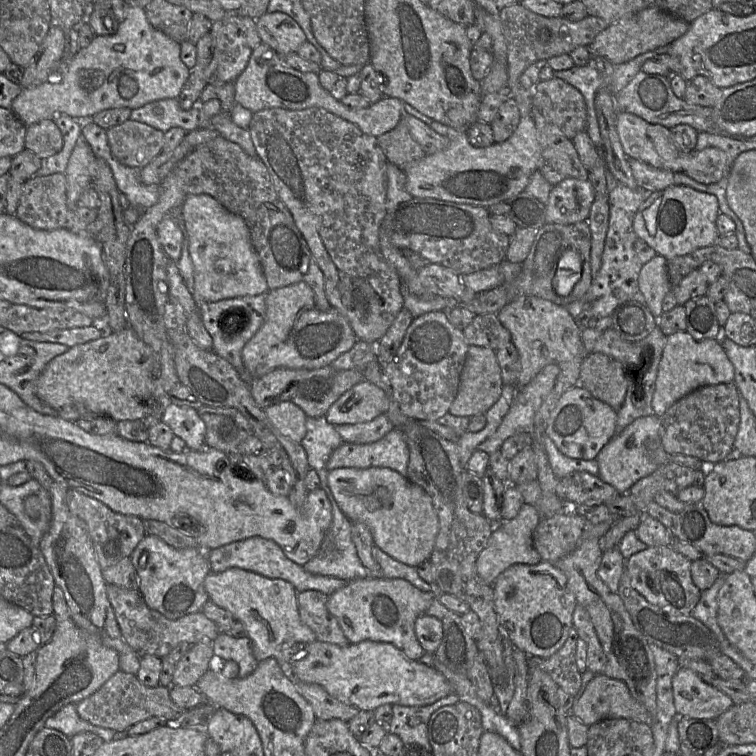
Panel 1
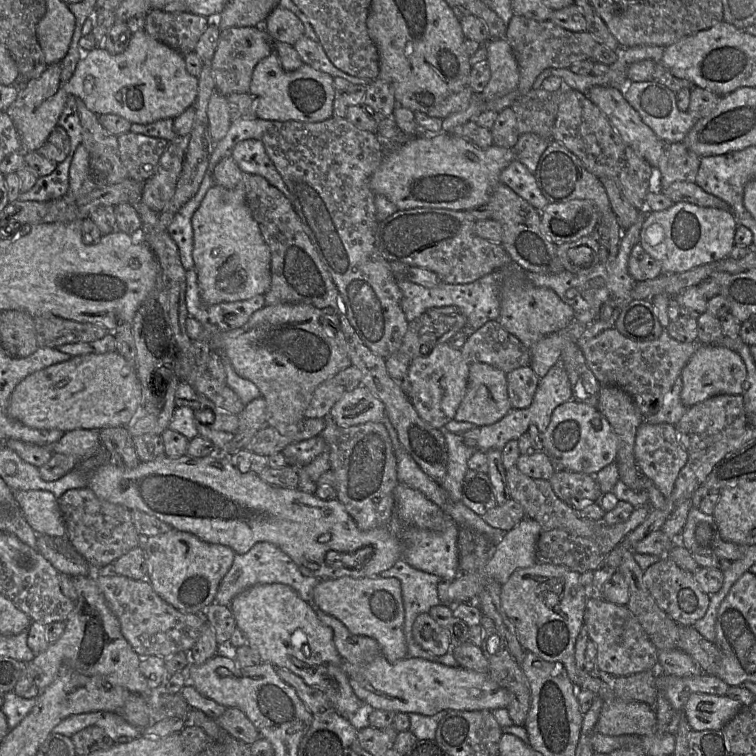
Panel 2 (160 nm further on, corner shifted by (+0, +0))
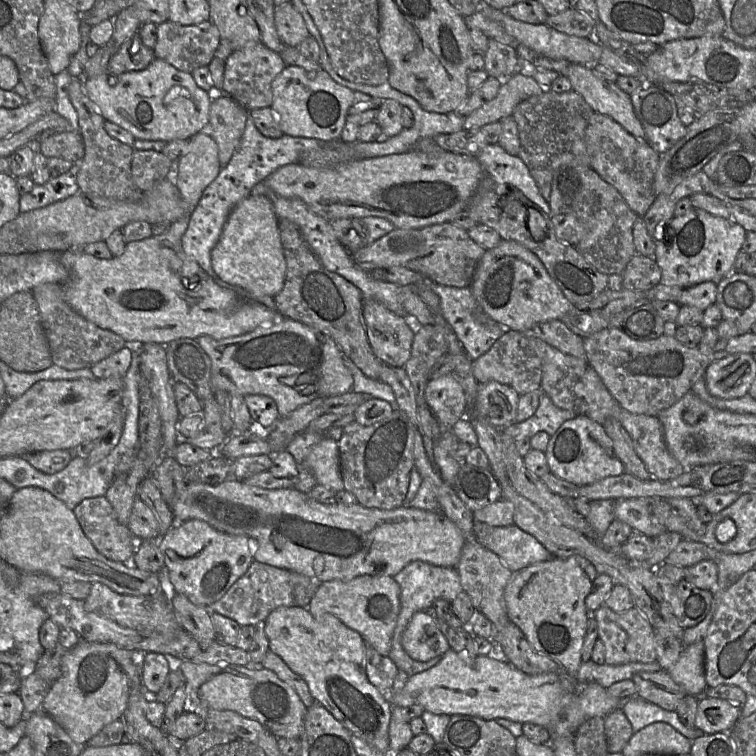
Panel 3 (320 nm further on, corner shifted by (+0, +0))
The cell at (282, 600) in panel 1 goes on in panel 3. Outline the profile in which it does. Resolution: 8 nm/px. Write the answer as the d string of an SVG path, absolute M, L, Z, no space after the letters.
M296 605L274 609L263 622L269 641L269 650L277 654L288 667L301 676L308 685L312 697L324 706L345 728L377 750L390 754L389 724L392 705L387 693L382 693L368 680L365 672L365 641L359 633L345 626L329 613L313 616L307 608Z

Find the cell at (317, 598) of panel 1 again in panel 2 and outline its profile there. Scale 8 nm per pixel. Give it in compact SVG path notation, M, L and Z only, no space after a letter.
M315 608L315 612L319 620L333 630L335 647L344 661L366 664L382 654L373 638L352 634L340 620L319 608Z

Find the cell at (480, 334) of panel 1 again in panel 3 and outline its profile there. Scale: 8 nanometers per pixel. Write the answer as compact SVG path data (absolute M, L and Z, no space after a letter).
M505 329L488 352L474 360L473 374L479 384L496 381L512 387L519 395L541 389L541 360L526 333Z

